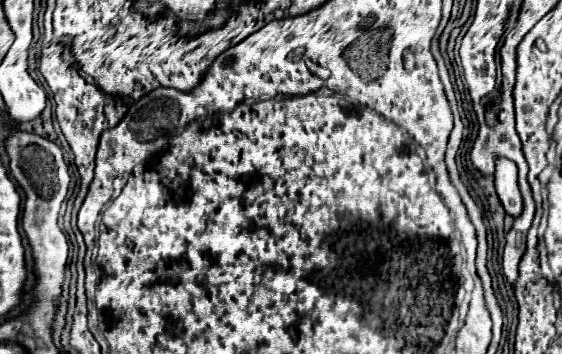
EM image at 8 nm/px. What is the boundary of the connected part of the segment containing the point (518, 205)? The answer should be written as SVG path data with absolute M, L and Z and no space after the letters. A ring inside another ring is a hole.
M496 158L496 172L494 172L494 184L498 198L510 216L518 216L522 212L522 196L518 190L518 168L508 158Z

